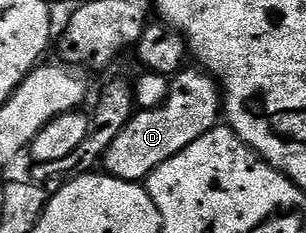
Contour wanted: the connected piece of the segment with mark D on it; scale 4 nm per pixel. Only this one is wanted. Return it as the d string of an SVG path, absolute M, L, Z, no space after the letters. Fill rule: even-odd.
M199 66L181 67L171 77L168 97L158 108L137 111L127 126L111 142L102 159L102 168L107 175L119 180L147 181L148 175L162 162L174 158L190 142L198 142L202 134L217 127L222 120L222 93L216 77Z

